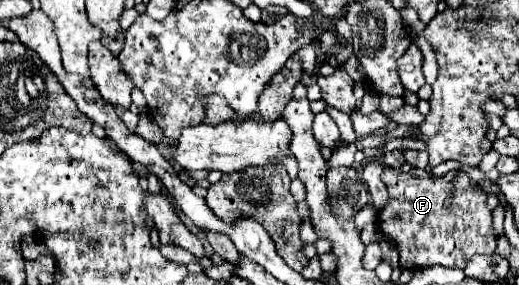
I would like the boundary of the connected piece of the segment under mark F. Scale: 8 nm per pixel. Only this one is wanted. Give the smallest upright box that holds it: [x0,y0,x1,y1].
[379,168,497,268]

